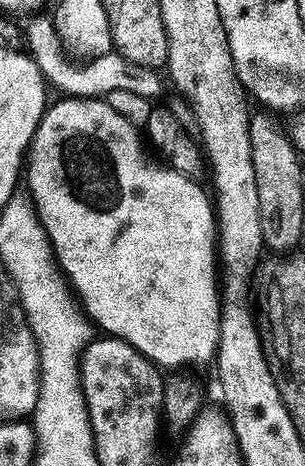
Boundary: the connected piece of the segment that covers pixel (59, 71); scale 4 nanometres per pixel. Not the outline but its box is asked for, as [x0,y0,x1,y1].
[25,16,164,99]

